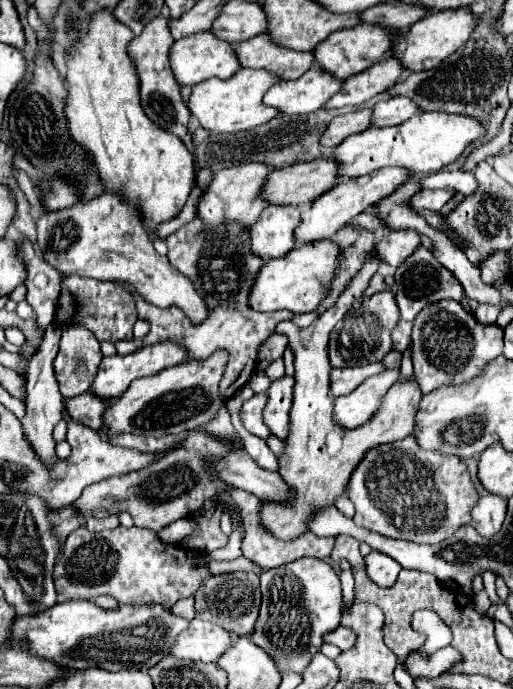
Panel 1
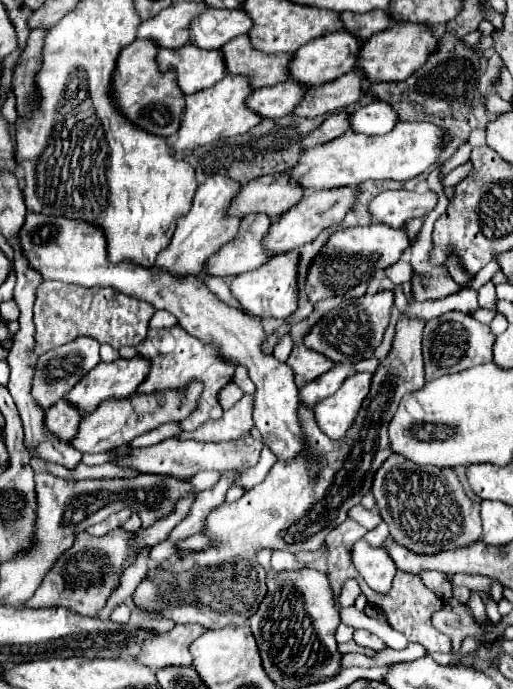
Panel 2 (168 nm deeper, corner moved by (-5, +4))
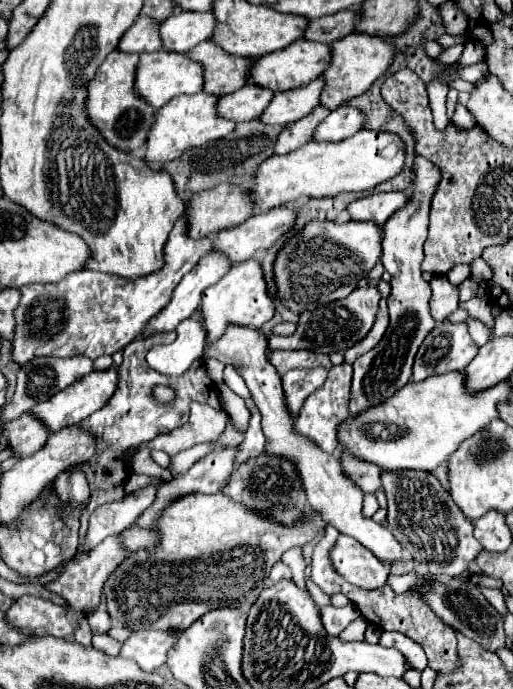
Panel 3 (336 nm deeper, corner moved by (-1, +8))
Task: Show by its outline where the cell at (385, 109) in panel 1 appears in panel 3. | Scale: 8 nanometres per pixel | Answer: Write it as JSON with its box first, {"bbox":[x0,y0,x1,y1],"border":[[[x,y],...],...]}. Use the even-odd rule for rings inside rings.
{"bbox":[313,106,363,142],"border":[[[341,106],[333,110],[313,132],[313,142],[341,142],[353,134],[357,134],[363,126],[363,116],[357,108]]]}

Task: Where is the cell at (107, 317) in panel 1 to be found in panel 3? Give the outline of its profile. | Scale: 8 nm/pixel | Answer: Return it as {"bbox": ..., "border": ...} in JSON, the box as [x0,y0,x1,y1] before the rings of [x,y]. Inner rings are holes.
{"bbox":[11,216,209,364],"border":[[[185,216],[175,222],[165,244],[165,266],[137,280],[121,280],[103,272],[73,272],[59,284],[29,284],[21,288],[21,300],[15,308],[15,338],[11,360],[27,364],[35,356],[87,356],[91,360],[103,354],[115,354],[133,342],[151,316],[171,300],[175,286],[209,252],[209,238],[193,240],[187,236]]]}

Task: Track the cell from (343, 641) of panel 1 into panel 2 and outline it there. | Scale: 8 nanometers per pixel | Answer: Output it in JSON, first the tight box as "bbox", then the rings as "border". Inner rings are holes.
{"bbox":[353,630,385,650],"border":[[[355,630],[353,634],[353,640],[359,644],[359,646],[367,646],[367,648],[373,648],[373,650],[381,650],[385,644],[371,632],[367,630]]]}

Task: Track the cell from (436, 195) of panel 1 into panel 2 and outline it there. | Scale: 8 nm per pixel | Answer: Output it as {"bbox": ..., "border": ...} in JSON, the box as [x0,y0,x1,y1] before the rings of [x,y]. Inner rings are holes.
{"bbox":[369,190,439,228],"border":[[[395,190],[395,192],[381,192],[373,198],[369,212],[375,220],[391,226],[401,228],[405,220],[425,216],[433,210],[439,202],[439,196],[433,190],[417,194],[415,190]]]}

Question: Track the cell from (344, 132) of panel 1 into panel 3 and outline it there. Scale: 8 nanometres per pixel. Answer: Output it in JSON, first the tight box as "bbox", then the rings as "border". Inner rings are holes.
{"bbox":[275,108,329,154],"border":[[[315,108],[313,112],[309,112],[309,116],[285,126],[281,130],[281,134],[277,136],[277,144],[275,144],[275,154],[287,154],[287,152],[293,152],[297,148],[301,148],[303,144],[307,144],[313,136],[313,130],[315,126],[325,120],[329,116],[329,110],[327,108]]]}

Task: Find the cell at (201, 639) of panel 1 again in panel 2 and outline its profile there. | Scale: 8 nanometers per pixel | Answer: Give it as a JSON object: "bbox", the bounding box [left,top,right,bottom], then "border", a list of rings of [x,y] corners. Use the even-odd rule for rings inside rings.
{"bbox":[137,624,207,670],"border":[[[177,624],[173,630],[143,642],[137,660],[153,670],[171,664],[189,666],[193,662],[193,656],[189,656],[189,644],[193,644],[193,640],[197,640],[197,636],[201,636],[205,630],[207,628],[201,628],[201,624]]]}

